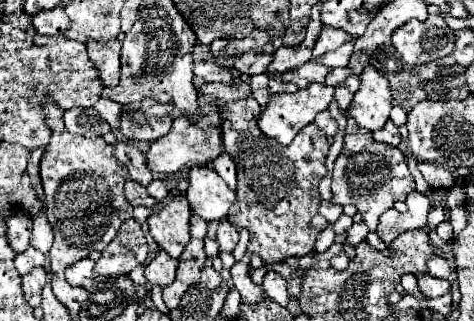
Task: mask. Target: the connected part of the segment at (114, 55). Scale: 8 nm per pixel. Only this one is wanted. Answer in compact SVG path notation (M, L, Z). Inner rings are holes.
M112 39L108 43L104 41L86 41L88 47L88 57L92 59L92 63L96 65L96 69L100 71L100 79L104 81L104 85L112 87L118 85L118 77L120 77L120 41Z

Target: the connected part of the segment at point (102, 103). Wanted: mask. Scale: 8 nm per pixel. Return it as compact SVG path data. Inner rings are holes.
M100 97L96 103L94 103L94 109L100 113L100 117L104 117L112 129L118 129L120 127L120 111L122 111L122 105L106 99L106 97Z

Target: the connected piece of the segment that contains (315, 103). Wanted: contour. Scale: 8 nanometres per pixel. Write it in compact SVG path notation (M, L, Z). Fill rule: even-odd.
M310 83L306 89L298 89L296 93L276 93L270 97L268 105L262 109L262 113L256 117L256 123L260 127L260 131L266 137L276 139L282 145L290 145L292 139L296 137L296 133L314 121L316 113L328 109L330 101L334 97L334 87L328 87L324 83Z

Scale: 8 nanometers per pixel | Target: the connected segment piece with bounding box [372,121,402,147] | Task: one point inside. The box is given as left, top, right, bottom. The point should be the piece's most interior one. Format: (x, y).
(389, 134)

